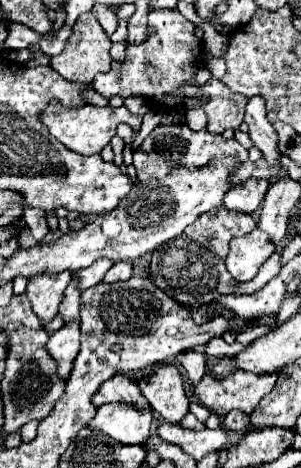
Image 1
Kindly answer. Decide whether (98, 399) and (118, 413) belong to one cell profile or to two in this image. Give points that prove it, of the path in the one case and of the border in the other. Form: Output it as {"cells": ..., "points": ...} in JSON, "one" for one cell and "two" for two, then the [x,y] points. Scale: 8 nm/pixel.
{"cells":"two","points":[[97,408],[100,408],[103,404],[120,402],[125,404],[136,405],[136,407],[140,411],[150,409]]}

